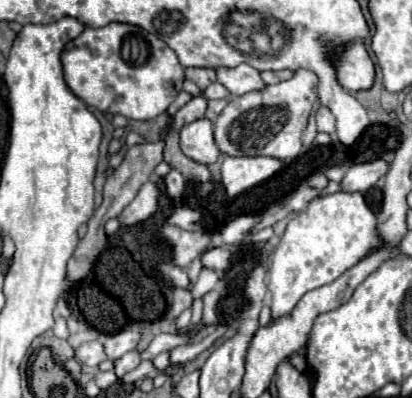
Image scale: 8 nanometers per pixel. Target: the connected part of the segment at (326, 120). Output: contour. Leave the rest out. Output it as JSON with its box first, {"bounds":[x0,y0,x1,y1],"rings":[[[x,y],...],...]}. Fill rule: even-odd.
{"bounds":[317,107,335,135],"rings":[[[321,107],[319,113],[317,113],[317,129],[325,131],[329,135],[335,133],[335,117],[327,107]]]}

